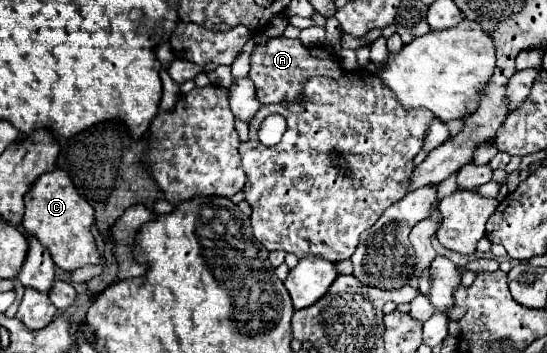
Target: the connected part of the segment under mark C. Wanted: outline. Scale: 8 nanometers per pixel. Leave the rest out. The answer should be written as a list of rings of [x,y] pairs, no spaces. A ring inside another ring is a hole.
[[[63,169],[41,175],[25,195],[23,229],[39,239],[39,243],[49,251],[53,263],[63,271],[75,271],[83,265],[101,263],[101,253],[91,233],[93,221],[93,207],[77,193],[71,177]]]

